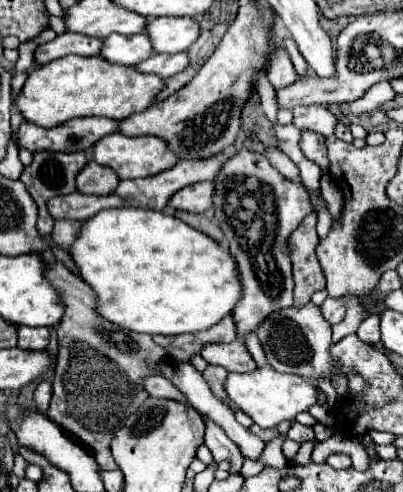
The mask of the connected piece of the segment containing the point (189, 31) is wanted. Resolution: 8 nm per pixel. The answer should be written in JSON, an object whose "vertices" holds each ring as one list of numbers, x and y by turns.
{"vertices":[[160,16,150,18,144,32,150,36,156,54,176,54,188,50,188,46,198,38,200,28,192,18]]}

